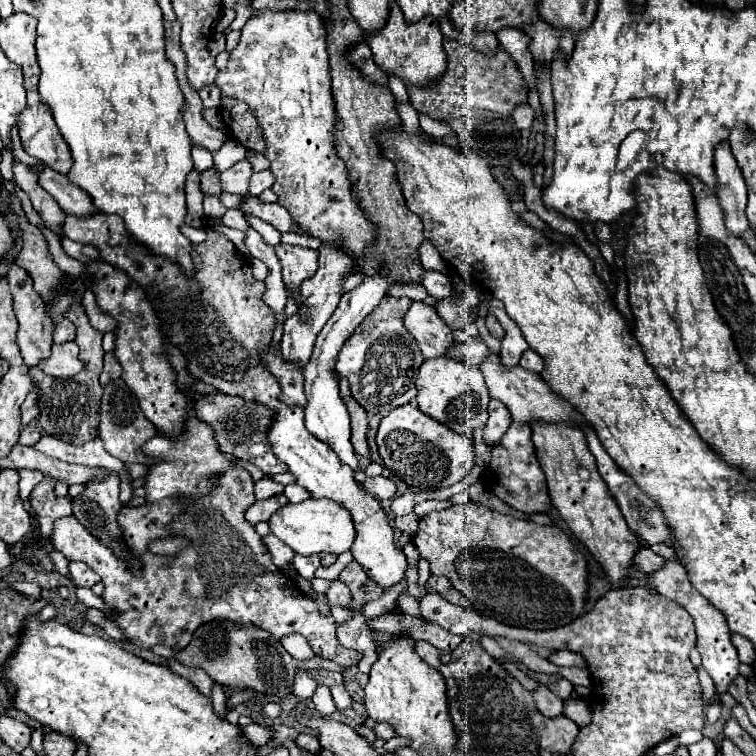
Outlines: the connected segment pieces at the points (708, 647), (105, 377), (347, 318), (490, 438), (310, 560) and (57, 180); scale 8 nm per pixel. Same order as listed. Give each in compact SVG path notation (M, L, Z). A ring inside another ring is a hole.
M667 562L665 568L657 570L651 574L651 582L653 582L653 588L665 596L665 598L671 598L675 600L677 604L681 604L691 616L693 616L693 622L695 622L695 632L697 632L697 650L703 658L703 668L709 672L709 676L713 678L715 682L715 688L717 688L717 694L727 694L729 692L729 686L733 684L733 680L737 678L739 674L739 658L737 658L737 648L731 644L731 636L729 636L729 628L727 628L727 620L725 616L713 606L709 604L707 598L703 598L691 584L689 576L687 576L687 570L677 562Z
M113 352L105 354L105 364L103 364L103 372L101 372L101 384L107 384L109 380L115 380L121 376L121 366L117 364Z
M363 274L363 282L361 286L353 288L351 292L341 296L339 306L335 308L335 312L331 314L331 318L327 320L327 324L321 328L321 332L317 334L317 342L313 348L313 356L311 362L307 364L303 376L305 376L305 398L307 398L307 406L305 406L305 428L319 438L321 442L329 444L339 460L347 466L351 466L353 470L359 468L359 460L353 452L351 446L351 428L349 428L349 414L347 408L343 404L343 400L339 398L339 386L337 386L337 376L335 376L335 356L339 352L339 348L343 346L345 338L349 338L349 334L353 332L353 328L357 324L361 324L361 320L377 306L377 302L387 294L391 286L391 278L389 276L367 276Z
M491 400L489 402L489 420L485 426L485 440L489 446L497 444L497 440L501 440L501 436L505 434L505 430L511 424L511 412L505 404L501 404L501 400Z
M295 554L293 560L291 560L291 564L297 570L297 574L301 574L307 580L311 580L313 574L315 574L315 570L319 568L319 556L317 554L313 554L313 556L297 556Z
M45 166L43 172L39 174L39 180L41 180L41 186L57 200L63 212L77 214L77 216L89 216L89 212L95 212L87 192L71 184L67 176Z

